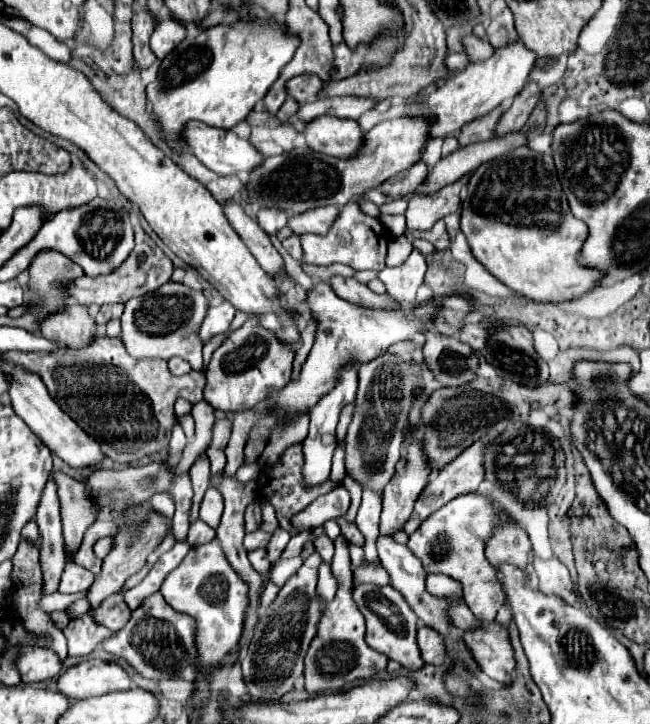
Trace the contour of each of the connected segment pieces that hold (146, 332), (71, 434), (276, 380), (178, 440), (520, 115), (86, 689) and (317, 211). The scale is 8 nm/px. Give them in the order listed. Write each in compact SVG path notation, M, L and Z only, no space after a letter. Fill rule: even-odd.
M167 282L165 286L157 288L157 292L131 298L125 304L121 316L121 340L127 352L137 360L139 358L169 360L171 356L181 356L193 366L193 370L201 370L203 356L197 340L197 330L205 314L207 314L207 302L201 290L193 290L177 282Z
M5 366L3 368L11 376L11 388L9 396L13 402L15 414L49 446L53 454L57 454L63 462L67 462L71 468L87 468L87 466L97 466L105 454L101 452L101 446L97 440L87 436L85 430L79 428L77 422L73 422L49 396L45 390L45 384L39 380L37 374L21 370L21 366Z
M249 318L241 328L233 330L223 344L213 352L207 366L205 400L217 410L241 412L265 400L269 392L283 388L289 382L295 350L281 346L273 332L259 326L257 318Z
M177 424L177 426L173 428L173 436L171 436L171 444L169 444L169 456L181 454L181 452L183 452L183 446L185 446L185 434L183 434L181 426Z
M533 82L525 84L525 88L513 100L511 108L501 116L493 136L507 136L509 132L519 132L525 126L525 122L527 122L527 118L539 98L541 98L541 88Z
M99 658L83 660L59 676L59 692L71 700L127 690L129 686L131 676L121 664L103 662Z
M321 206L321 208L313 208L309 212L303 212L303 216L289 216L287 226L297 232L297 234L307 234L307 232L315 232L315 234L325 234L329 230L329 226L335 222L339 208L337 206Z

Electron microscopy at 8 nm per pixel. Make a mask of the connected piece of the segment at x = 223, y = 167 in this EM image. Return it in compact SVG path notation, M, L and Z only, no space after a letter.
M189 122L183 130L183 138L189 146L189 150L213 172L221 176L231 176L239 172L251 172L253 168L261 166L265 156L247 140L237 136L233 130L223 130L223 128L213 128L203 122Z

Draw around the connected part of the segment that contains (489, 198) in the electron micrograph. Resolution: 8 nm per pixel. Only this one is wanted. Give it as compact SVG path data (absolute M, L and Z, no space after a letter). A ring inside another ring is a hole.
M525 146L515 148L509 156L499 156L497 160L481 164L471 174L469 196L461 204L461 230L471 244L473 256L505 286L533 302L559 304L581 298L593 292L599 280L605 276L601 270L589 268L581 262L581 246L587 240L589 230L585 222L571 214L553 158L549 154L531 152L525 164Z

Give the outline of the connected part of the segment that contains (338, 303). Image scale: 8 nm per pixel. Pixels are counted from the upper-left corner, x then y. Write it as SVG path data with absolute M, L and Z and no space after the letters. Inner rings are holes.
M317 282L307 292L307 300L309 300L311 316L317 324L315 344L303 364L301 378L295 382L289 382L283 390L279 390L271 396L277 402L275 412L285 414L285 416L307 412L311 406L315 406L321 400L321 396L325 396L335 386L341 366L345 366L349 362L365 364L365 362L381 356L387 346L391 346L395 342L403 342L403 340L413 340L419 334L423 334L425 332L423 322L431 322L437 312L437 306L439 306L439 302L433 300L433 302L415 306L415 310L411 310L411 312L369 310L369 308L361 308L361 306L355 306L355 304L339 298L327 282ZM417 316L421 318L421 322L415 322Z

